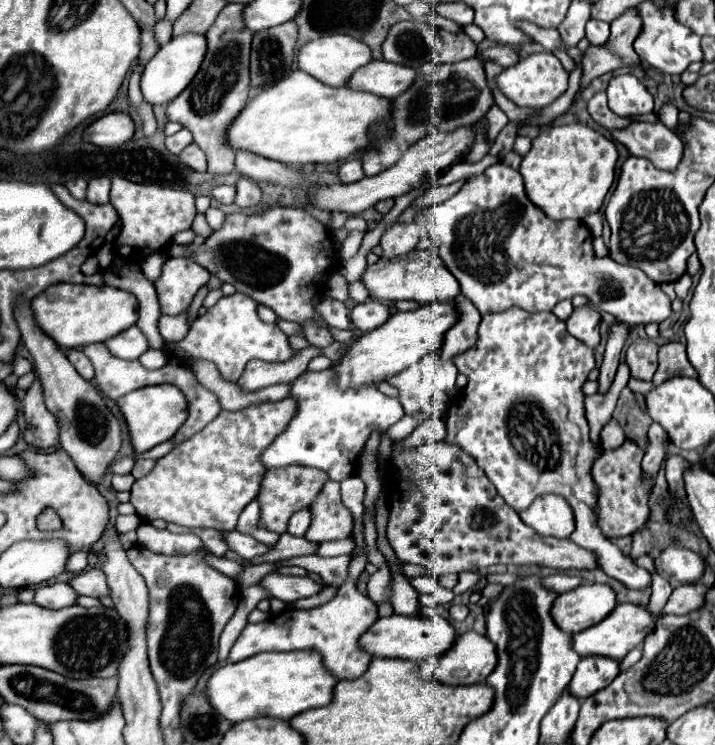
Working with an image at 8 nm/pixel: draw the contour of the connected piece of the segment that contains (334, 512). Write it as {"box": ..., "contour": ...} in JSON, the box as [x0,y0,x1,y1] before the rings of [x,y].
{"box":[306,481,352,543],"contour":[[[328,481],[316,501],[310,507],[312,523],[306,531],[306,539],[314,543],[324,543],[332,539],[342,539],[352,533],[352,513],[344,507],[340,499],[340,483]]]}

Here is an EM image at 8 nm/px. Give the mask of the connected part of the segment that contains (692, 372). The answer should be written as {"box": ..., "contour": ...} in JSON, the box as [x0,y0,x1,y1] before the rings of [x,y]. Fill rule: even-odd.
{"box":[654,341,698,385],"contour":[[[670,341],[658,349],[658,369],[654,375],[654,385],[662,385],[672,377],[698,377],[696,369],[686,359],[686,345],[678,341]]]}

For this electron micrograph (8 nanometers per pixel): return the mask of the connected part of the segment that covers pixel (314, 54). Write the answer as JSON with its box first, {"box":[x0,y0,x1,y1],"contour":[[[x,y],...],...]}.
{"box":[298,33,372,87],"contour":[[[334,33],[334,35],[324,35],[320,39],[314,39],[314,41],[308,41],[306,45],[302,45],[302,49],[298,51],[298,67],[312,75],[314,79],[330,85],[330,87],[342,87],[350,75],[362,67],[364,63],[368,63],[372,59],[370,55],[370,49],[368,45],[360,43],[358,39],[352,39],[348,35],[342,35],[342,33]]]}

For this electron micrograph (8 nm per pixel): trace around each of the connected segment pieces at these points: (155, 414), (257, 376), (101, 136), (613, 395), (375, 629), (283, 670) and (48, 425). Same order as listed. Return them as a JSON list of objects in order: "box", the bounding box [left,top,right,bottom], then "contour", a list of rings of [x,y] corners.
[{"box":[116,385,188,453],"contour":[[[152,385],[152,387],[136,389],[136,391],[120,397],[116,401],[116,405],[120,407],[120,411],[126,419],[134,453],[144,453],[160,443],[168,441],[188,417],[188,401],[182,395],[182,391],[176,389],[174,385]]]},{"box":[238,345,322,391],"contour":[[[310,345],[302,351],[298,351],[290,361],[286,363],[264,363],[264,361],[250,361],[244,375],[238,379],[238,385],[244,391],[258,391],[276,383],[290,383],[296,379],[302,371],[306,371],[308,363],[322,355],[322,349],[316,345]]]},{"box":[82,111,134,147],"contour":[[[112,111],[90,123],[84,129],[82,139],[100,147],[112,147],[126,143],[132,137],[132,133],[134,133],[134,121],[130,119],[130,115]]]},{"box":[586,362,630,447],"contour":[[[621,362],[608,392],[586,397],[586,419],[588,419],[590,427],[589,437],[598,447],[602,447],[600,431],[604,429],[604,425],[610,423],[620,392],[627,386],[629,377],[630,369],[628,365],[625,362]]]},{"box":[360,615,456,661],"contour":[[[390,615],[380,617],[376,623],[362,633],[360,647],[370,653],[372,657],[386,657],[386,659],[410,659],[410,661],[422,661],[436,655],[442,655],[454,641],[456,633],[454,627],[442,619],[442,617],[404,617],[404,615]]]},{"box":[206,653,336,723],"contour":[[[258,653],[244,661],[218,667],[206,683],[206,697],[210,707],[230,723],[256,717],[278,717],[288,721],[302,711],[328,705],[336,683],[336,677],[324,669],[318,653]]]},{"box":[22,379,58,449],"contour":[[[38,379],[22,399],[22,415],[26,423],[22,431],[22,439],[28,445],[36,449],[48,449],[58,445],[58,423],[44,405],[42,387]]]}]

